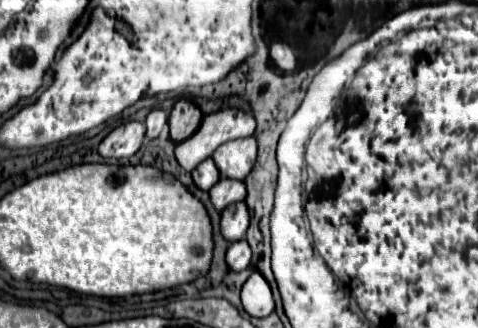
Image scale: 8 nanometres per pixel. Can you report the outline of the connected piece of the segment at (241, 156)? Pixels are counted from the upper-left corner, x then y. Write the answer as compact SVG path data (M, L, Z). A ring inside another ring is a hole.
M249 136L249 140L231 140L231 144L223 144L223 148L215 150L215 164L223 178L245 180L251 172L257 158L257 140Z

